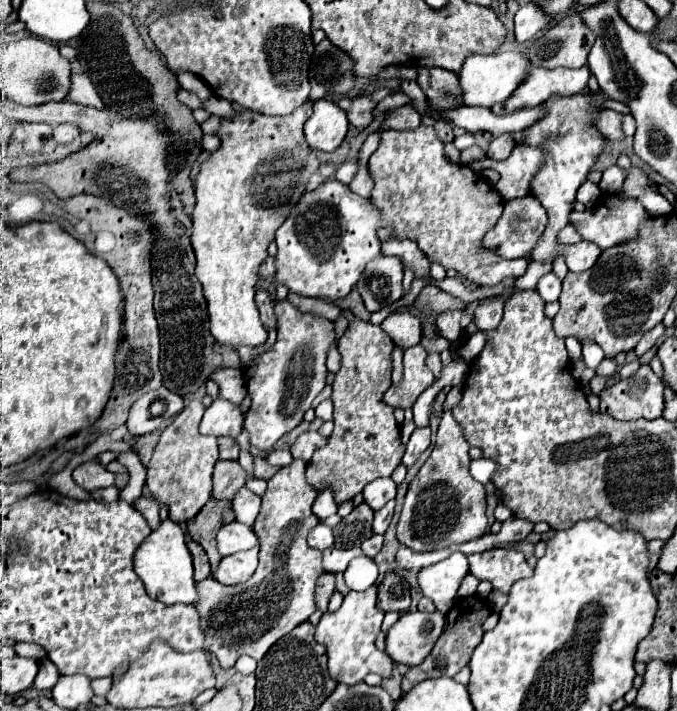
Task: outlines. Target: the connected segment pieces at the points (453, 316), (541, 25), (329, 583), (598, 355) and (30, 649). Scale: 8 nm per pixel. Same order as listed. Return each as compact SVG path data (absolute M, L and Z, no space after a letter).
M451 310L451 312L441 314L441 318L437 320L439 334L441 334L443 338L447 338L449 342L455 342L455 340L461 336L459 318L461 318L461 312L459 312L459 310Z
M527 2L515 14L515 38L517 42L533 40L551 24L553 18L545 18L545 14L541 14L541 8L535 2Z
M321 574L321 578L317 580L317 594L315 594L315 604L321 612L327 610L329 598L335 592L335 574Z
M585 340L581 344L583 344L583 360L585 360L585 364L595 370L599 366L599 362L603 360L603 350L593 340Z
M17 642L15 652L19 656L27 656L27 658L35 658L35 660L41 660L45 656L45 648L41 648L39 644L29 644L29 642Z

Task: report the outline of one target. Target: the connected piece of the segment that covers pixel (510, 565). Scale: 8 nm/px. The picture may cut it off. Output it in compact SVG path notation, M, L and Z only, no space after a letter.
M491 548L479 554L469 554L471 574L479 580L491 580L493 590L507 594L513 582L533 574L533 566L527 564L525 556L513 548Z

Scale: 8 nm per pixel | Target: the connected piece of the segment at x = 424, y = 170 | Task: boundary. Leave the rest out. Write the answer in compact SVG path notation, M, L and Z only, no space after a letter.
M419 126L417 130L385 130L381 134L379 148L369 158L369 172L373 178L371 200L381 212L381 226L377 230L381 240L387 238L409 238L417 242L417 246L427 254L431 262L439 262L445 270L453 268L463 274L477 288L489 288L499 284L509 276L523 276L527 270L527 262L523 258L505 260L493 252L485 252L481 246L481 238L487 230L491 230L503 214L503 198L497 194L493 186L489 186L483 176L473 172L467 166L459 166L449 162L443 156L443 142L439 140L433 126Z

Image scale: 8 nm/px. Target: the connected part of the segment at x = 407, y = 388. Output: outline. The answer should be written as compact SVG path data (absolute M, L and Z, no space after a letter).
M421 344L405 350L405 358L403 358L405 378L399 386L391 386L385 392L385 402L389 402L389 406L411 408L415 404L415 400L419 398L419 394L433 384L435 376L427 368L425 358L427 358L427 352Z

